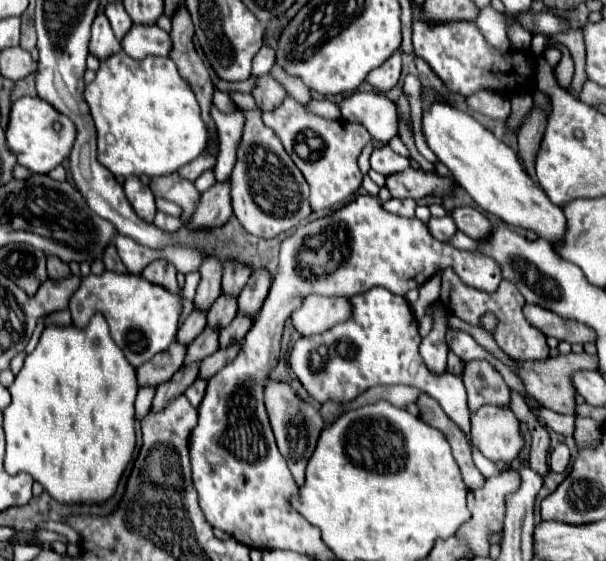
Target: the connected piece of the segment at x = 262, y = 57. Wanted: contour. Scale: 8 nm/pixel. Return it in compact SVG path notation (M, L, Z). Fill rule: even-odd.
M263 45L261 51L253 59L253 69L251 71L253 73L267 73L273 67L273 63L275 63L275 51L273 51L273 47Z

